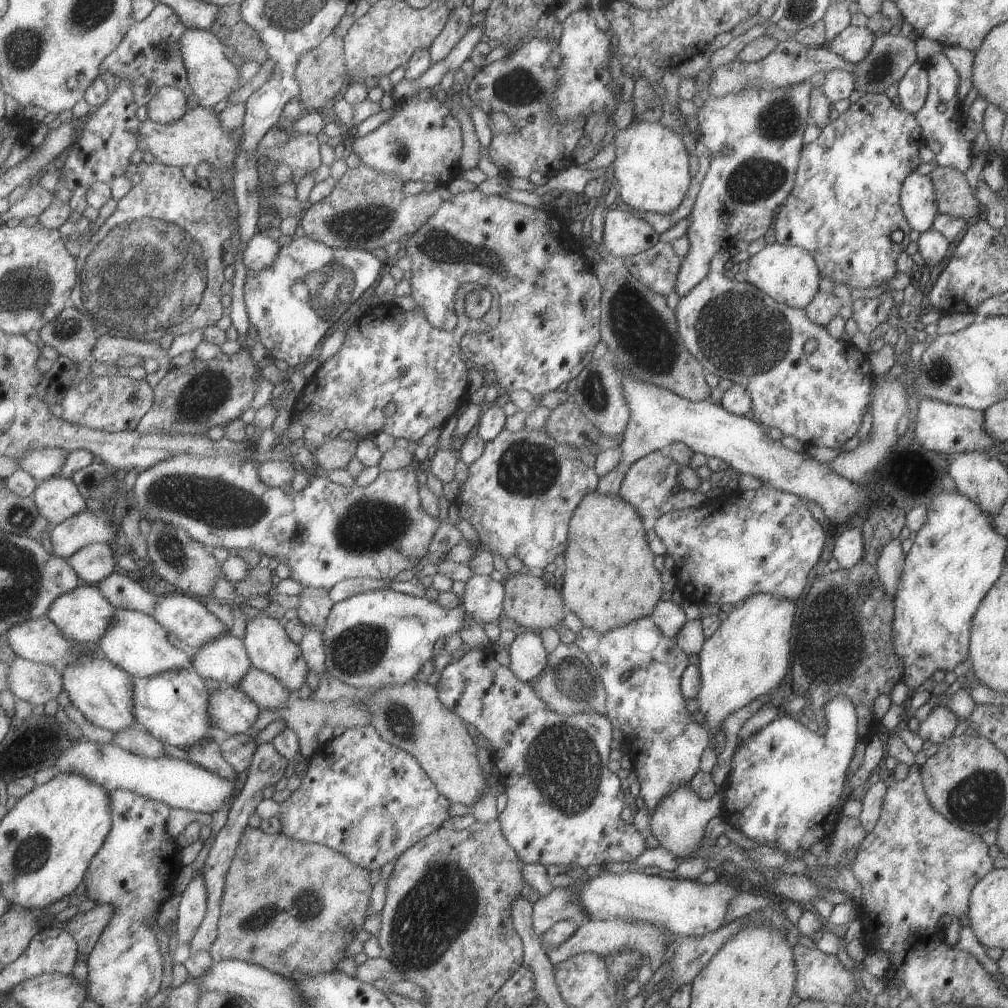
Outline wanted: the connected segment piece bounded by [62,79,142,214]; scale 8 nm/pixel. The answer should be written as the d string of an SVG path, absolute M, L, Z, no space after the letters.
M130 79L116 80L111 96L98 109L92 109L79 132L78 141L68 151L62 168L65 186L72 192L70 205L81 214L88 203L88 190L96 183L112 183L118 176L125 175L131 164L131 156L138 149L138 130L142 123L137 118L139 105Z

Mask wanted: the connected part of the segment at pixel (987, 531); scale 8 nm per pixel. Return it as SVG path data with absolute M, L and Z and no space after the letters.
M955 491L939 492L928 504L925 524L916 532L897 579L893 596L894 613L890 630L892 649L902 662L901 682L908 694L920 689L929 678L939 677L968 658L970 622L985 593L1002 573L1007 543L991 527L993 517L984 515L974 502Z

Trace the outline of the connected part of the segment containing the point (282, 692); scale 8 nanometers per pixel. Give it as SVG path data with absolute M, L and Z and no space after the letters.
M251 667L241 679L238 687L248 694L260 708L278 709L284 707L293 696L285 685L269 672Z

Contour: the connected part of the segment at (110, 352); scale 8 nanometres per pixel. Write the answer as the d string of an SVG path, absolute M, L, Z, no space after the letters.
M100 334L92 350L95 360L103 362L110 367L122 356L138 355L145 358L153 358L159 363L169 362L168 350L163 350L158 342L137 340L128 337L113 337L109 334Z

